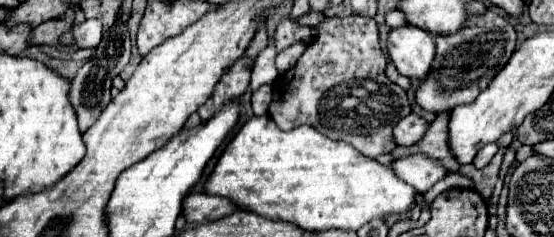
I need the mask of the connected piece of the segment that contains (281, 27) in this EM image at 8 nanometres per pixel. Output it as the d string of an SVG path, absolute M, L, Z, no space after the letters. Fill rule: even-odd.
M284 18L284 20L278 22L276 34L274 34L274 38L276 38L276 50L280 52L280 50L284 50L284 48L288 48L288 46L292 46L292 44L296 44L296 42L300 42L300 40L310 42L310 38L312 38L314 34L316 34L316 32L312 32L312 28L300 26L300 24L296 24L294 20Z

